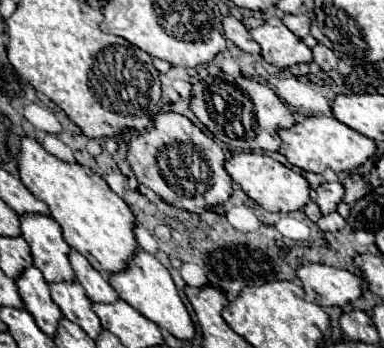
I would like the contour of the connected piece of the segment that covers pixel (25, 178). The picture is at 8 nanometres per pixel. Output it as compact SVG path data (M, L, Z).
M32 137L20 139L18 173L30 193L48 205L50 217L62 227L66 243L82 253L96 271L116 273L128 265L138 249L132 233L134 213L102 177L80 163L64 163L62 159L56 159Z

